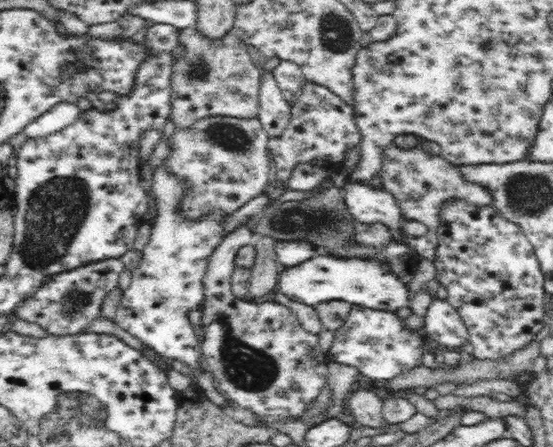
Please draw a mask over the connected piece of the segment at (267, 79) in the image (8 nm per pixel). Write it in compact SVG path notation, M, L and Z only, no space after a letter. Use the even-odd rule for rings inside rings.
M263 73L259 89L258 120L268 137L281 137L289 125L291 103L287 102L272 73Z

